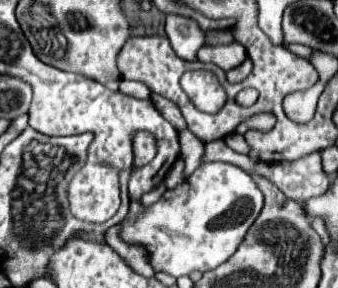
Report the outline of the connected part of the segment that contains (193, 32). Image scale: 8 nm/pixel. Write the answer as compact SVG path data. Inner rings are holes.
M166 16L166 36L174 48L174 52L188 62L198 60L198 50L204 44L204 32L198 28L196 22L182 18L182 16Z

